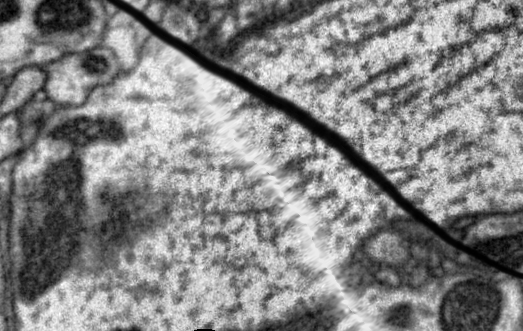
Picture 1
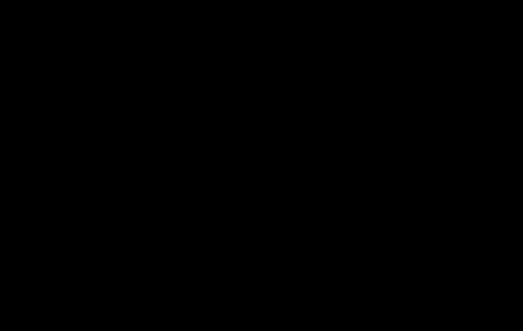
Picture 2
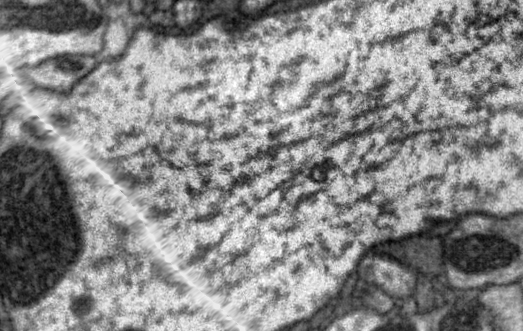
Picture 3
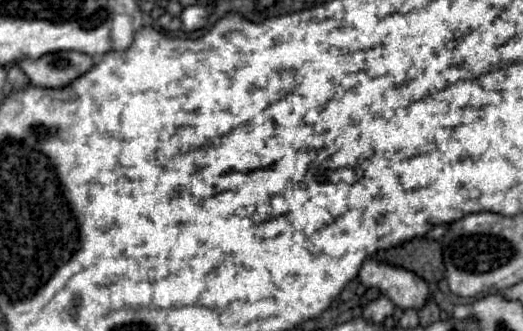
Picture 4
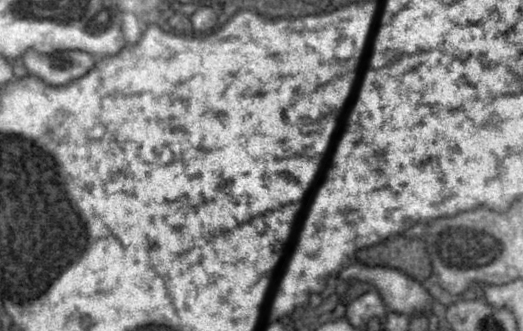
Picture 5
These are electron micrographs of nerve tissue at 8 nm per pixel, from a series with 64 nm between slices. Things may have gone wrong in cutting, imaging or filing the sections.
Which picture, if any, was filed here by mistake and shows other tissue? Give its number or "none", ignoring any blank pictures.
none

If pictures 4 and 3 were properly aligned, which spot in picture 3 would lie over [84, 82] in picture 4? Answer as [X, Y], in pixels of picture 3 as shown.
[83, 79]

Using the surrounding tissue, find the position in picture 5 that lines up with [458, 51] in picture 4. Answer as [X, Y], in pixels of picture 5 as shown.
[445, 47]

